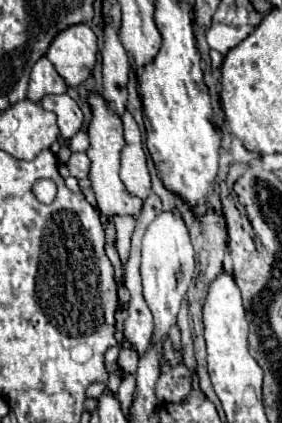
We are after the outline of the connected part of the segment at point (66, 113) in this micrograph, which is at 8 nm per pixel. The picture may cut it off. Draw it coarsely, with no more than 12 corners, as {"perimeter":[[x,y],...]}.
{"perimeter":[[49,95],[45,111],[57,115],[59,139],[71,141],[83,127],[79,105],[67,95]]}

